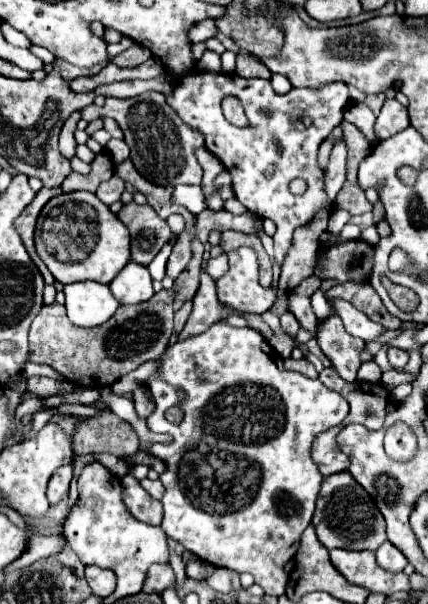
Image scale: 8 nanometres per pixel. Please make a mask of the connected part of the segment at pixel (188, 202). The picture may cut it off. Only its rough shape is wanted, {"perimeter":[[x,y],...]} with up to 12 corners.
{"perimeter":[[177,186],[173,200],[189,212],[207,210],[201,186]]}

